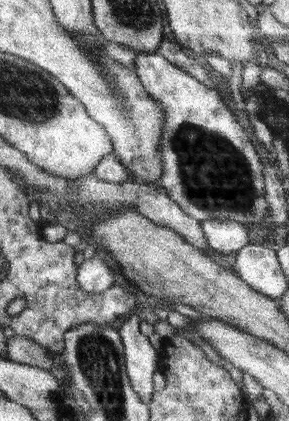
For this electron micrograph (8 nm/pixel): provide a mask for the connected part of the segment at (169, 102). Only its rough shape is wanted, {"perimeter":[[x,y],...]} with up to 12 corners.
{"perimeter":[[158,51],[160,185],[198,222],[266,223],[262,165],[219,91]]}

